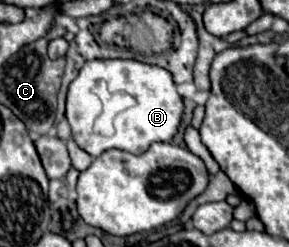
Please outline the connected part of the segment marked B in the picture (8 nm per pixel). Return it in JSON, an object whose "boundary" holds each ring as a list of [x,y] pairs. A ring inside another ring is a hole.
{"boundary":[[[98,59],[88,61],[78,77],[68,87],[66,97],[66,119],[72,129],[72,139],[80,149],[84,149],[88,155],[98,157],[100,153],[108,149],[124,149],[134,155],[144,153],[152,143],[156,141],[170,141],[180,125],[180,117],[184,111],[182,97],[176,93],[176,85],[170,77],[170,73],[162,67],[146,65],[132,59]],[[100,81],[100,87],[104,87],[106,103],[112,103],[114,93],[126,93],[134,99],[134,105],[126,105],[116,109],[114,105],[106,105],[106,121],[104,127],[96,127],[98,117],[102,113],[102,99],[94,93],[96,83]]]}

